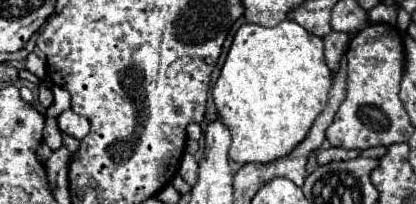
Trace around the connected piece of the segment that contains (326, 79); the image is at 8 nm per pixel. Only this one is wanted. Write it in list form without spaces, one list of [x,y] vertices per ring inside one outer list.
[[[282,20],[274,28],[242,24],[234,36],[218,82],[212,88],[216,110],[218,114],[222,114],[222,122],[226,122],[226,126],[230,126],[232,130],[232,144],[228,156],[240,164],[268,164],[288,156],[306,138],[312,122],[326,108],[330,86],[332,72],[324,60],[322,38],[306,32],[294,20]]]

